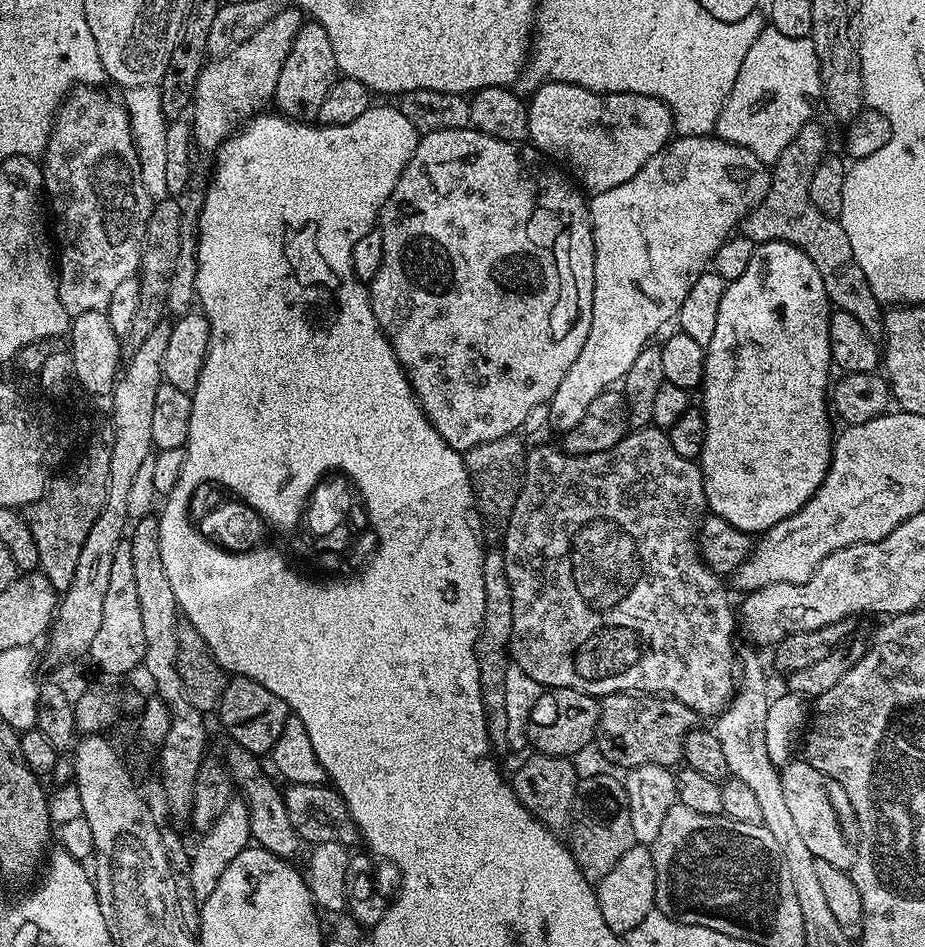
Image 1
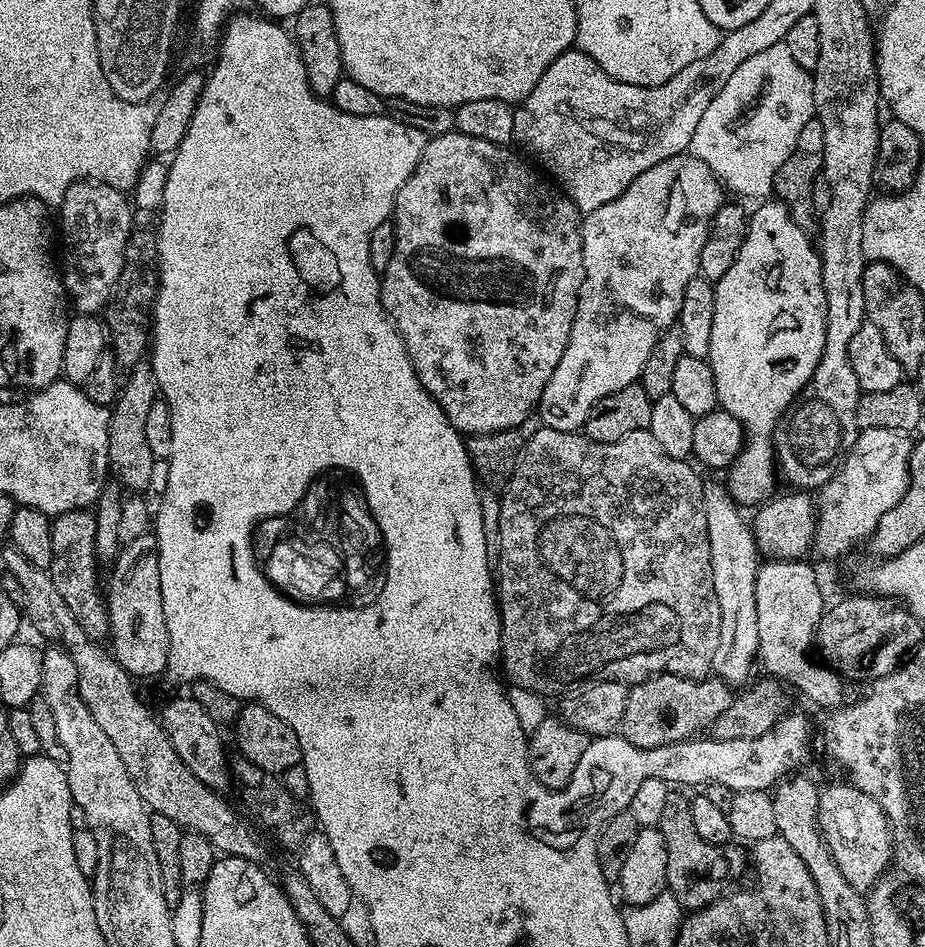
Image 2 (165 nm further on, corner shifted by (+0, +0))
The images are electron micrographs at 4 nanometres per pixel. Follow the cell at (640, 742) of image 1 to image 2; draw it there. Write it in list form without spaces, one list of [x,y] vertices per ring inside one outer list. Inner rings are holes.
[[[657,674],[649,676],[646,680],[641,680],[639,684],[633,684],[628,688],[626,698],[626,711],[622,713],[619,735],[626,738],[635,748],[657,748],[666,746],[670,742],[682,742],[693,739],[703,730],[711,729],[714,718],[730,706],[734,696],[729,685],[719,678],[705,678],[702,680],[689,680],[686,676],[669,676],[667,674]]]

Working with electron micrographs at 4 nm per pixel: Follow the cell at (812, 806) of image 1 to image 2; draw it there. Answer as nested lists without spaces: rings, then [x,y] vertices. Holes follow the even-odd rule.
[[[843,783],[832,784],[821,791],[816,820],[820,824],[820,837],[838,864],[842,878],[864,894],[876,887],[885,875],[884,870],[893,863],[892,833],[878,804],[851,783]]]

